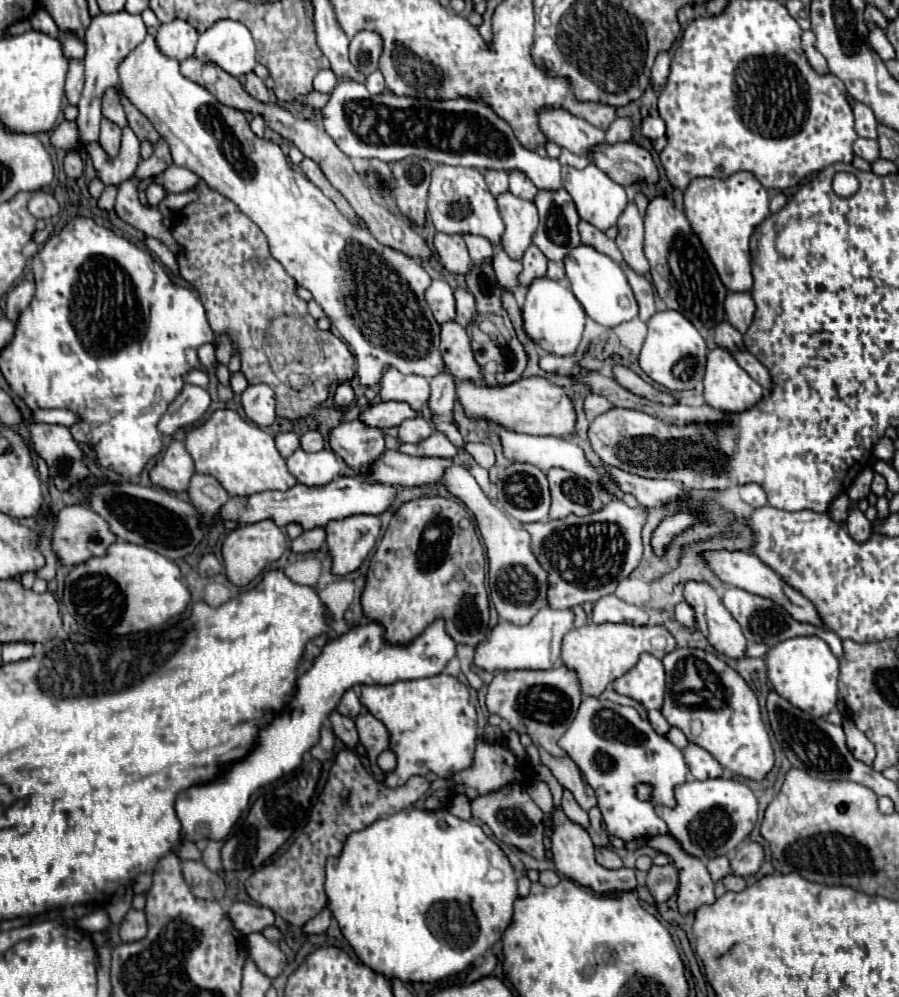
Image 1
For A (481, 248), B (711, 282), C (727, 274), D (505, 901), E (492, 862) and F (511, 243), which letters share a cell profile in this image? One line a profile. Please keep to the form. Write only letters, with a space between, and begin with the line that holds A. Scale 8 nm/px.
A
B
C
D E
F

